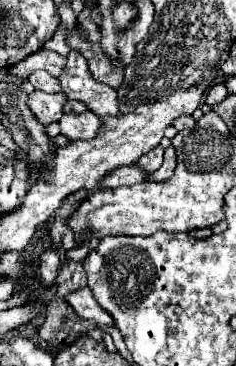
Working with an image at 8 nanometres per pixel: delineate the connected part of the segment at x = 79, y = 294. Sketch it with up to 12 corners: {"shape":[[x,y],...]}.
{"shape":[[88,287],[74,291],[66,301],[78,317],[98,327],[114,325],[112,315],[100,309]]}

